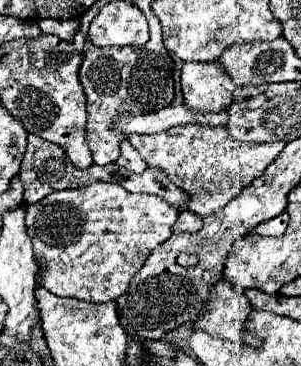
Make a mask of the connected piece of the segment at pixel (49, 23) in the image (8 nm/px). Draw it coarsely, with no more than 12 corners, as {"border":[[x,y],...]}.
{"border":[[36,20],[42,32],[72,42],[78,20]]}

